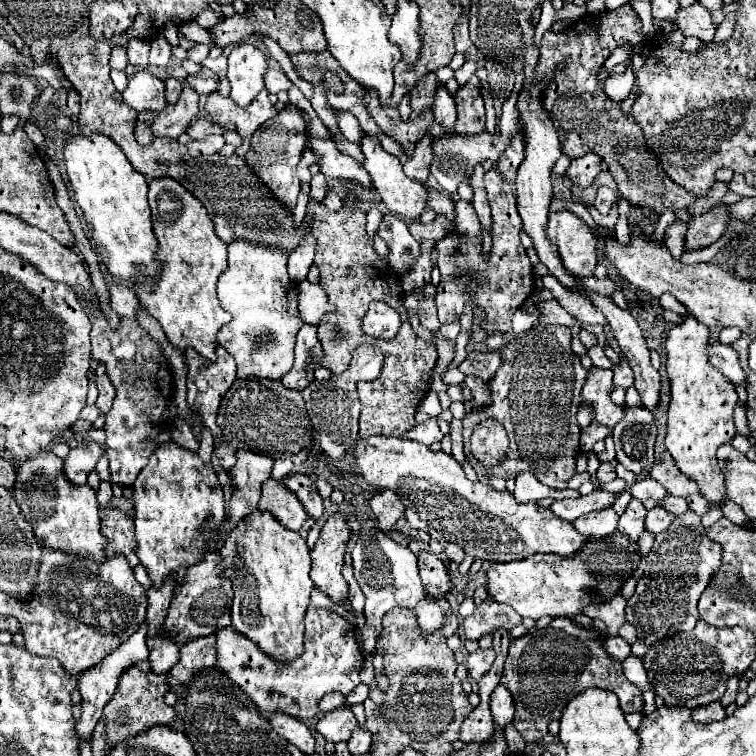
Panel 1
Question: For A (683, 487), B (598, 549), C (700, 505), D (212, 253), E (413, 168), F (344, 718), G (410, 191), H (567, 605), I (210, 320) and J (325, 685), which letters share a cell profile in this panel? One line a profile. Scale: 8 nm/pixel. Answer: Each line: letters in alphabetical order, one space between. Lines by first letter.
A
B H
C
D I
E
F
G
J

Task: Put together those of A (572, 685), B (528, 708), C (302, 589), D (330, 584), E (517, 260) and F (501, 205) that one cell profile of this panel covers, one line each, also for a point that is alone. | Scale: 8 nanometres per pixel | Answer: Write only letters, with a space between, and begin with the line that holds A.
A B
C
D
E F

